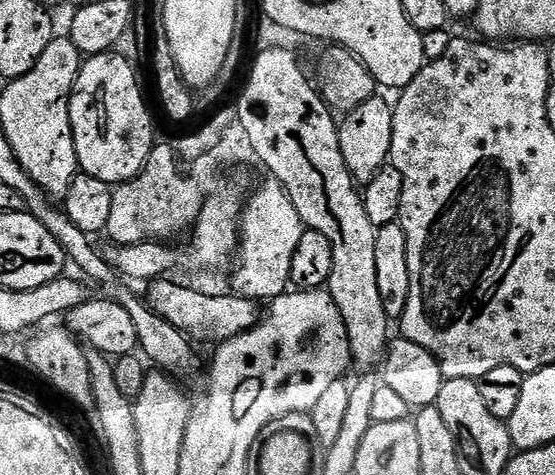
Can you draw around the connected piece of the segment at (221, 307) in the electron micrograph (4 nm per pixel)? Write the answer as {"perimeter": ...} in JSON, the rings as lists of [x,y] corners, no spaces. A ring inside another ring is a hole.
{"perimeter":[[[155,280],[145,293],[146,301],[173,328],[177,328],[188,338],[199,342],[212,342],[218,344],[227,342],[231,338],[241,336],[249,332],[259,323],[261,306],[254,298],[242,298],[234,292],[227,294],[206,294],[203,290],[194,290],[191,286],[182,286],[179,282],[163,282],[167,280]]]}

